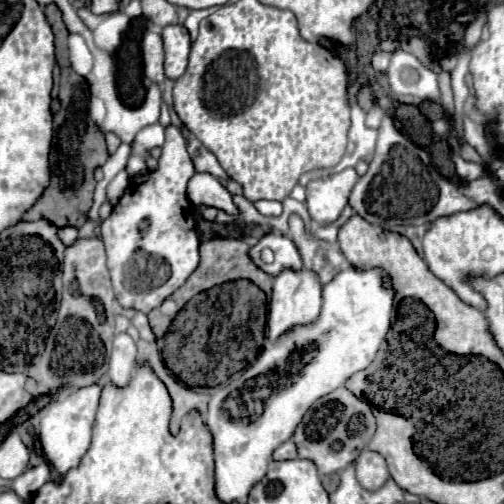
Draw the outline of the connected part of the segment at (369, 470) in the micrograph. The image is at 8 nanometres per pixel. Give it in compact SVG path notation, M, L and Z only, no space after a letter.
M371 450L361 452L355 464L355 470L357 470L357 480L365 490L379 490L391 478L385 458L381 458L381 454Z

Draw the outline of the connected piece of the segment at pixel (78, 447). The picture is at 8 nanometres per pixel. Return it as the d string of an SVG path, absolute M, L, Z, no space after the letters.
M87 386L87 388L75 390L67 398L49 404L47 414L41 418L39 442L43 448L43 456L61 476L79 464L79 460L83 458L83 454L91 444L91 428L99 406L99 394L101 394L99 386Z

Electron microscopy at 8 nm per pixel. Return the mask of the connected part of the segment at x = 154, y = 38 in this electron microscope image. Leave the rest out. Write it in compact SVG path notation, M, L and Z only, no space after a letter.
M145 34L143 42L141 42L141 50L143 50L145 74L153 82L163 84L165 74L163 74L163 40L161 40L161 34Z

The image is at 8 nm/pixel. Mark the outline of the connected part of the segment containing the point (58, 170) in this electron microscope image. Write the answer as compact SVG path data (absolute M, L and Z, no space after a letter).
M49 4L45 6L45 18L55 34L55 54L57 62L61 66L61 90L59 90L59 102L61 110L53 116L53 132L55 140L51 146L49 156L49 184L39 196L39 200L23 214L23 220L39 220L45 218L53 222L57 228L73 226L81 228L87 220L87 212L93 206L93 188L95 188L95 168L103 166L107 160L107 146L103 132L97 128L97 124L89 118L89 86L85 78L77 76L71 70L69 64L69 52L67 52L67 30L61 22L61 12L57 6Z

